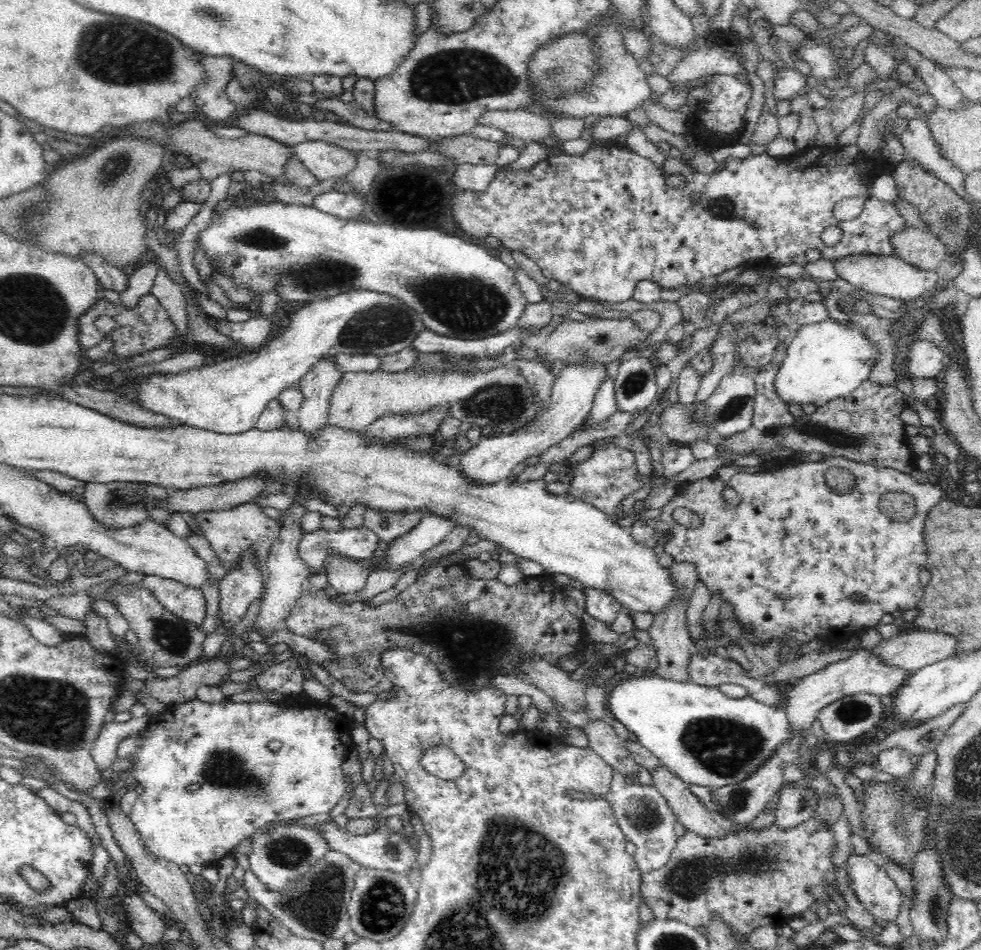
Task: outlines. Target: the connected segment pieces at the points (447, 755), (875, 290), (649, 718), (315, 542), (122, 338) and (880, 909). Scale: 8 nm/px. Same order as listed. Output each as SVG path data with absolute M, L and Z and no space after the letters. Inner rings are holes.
M444 746L430 748L420 761L420 765L428 773L444 781L456 781L464 774L461 759L450 749Z
M854 254L836 260L834 267L839 279L848 281L856 289L906 302L916 300L927 290L934 289L940 278L935 271L916 269L896 256Z
M626 677L622 678L622 681L610 692L608 697L608 703L610 703L610 711L616 717L621 724L630 732L636 735L638 742L642 744L642 747L646 748L652 755L656 756L660 760L660 765L666 766L676 776L680 777L687 784L696 784L698 786L706 786L712 789L728 786L728 784L736 784L736 782L742 782L746 780L760 769L770 758L774 757L775 751L781 748L787 741L793 738L791 725L785 710L778 706L769 706L768 704L761 704L748 696L744 698L729 698L726 694L720 692L717 687L708 687L698 684L692 684L689 682L676 682L668 679L658 677L641 677L632 678L627 680Z
M364 525L336 532L320 528L304 534L299 544L299 557L312 573L321 571L330 554L370 563L380 541L380 537Z
M151 292L142 296L136 306L131 309L124 307L122 304L116 306L105 298L98 299L78 318L78 327L80 327L79 344L83 351L95 347L107 338L114 342L115 346L112 352L116 358L129 359L144 352L172 346L180 340L179 332L172 323L168 312ZM104 314L111 316L116 321L115 330L109 335L99 332L94 323L98 316L104 316Z
M852 853L845 862L850 885L858 900L877 920L895 921L902 894L894 880L867 855Z

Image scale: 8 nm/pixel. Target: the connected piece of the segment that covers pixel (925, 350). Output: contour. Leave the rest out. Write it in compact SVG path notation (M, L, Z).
M926 340L915 341L910 346L906 362L909 378L940 378L945 370L946 353L938 345Z

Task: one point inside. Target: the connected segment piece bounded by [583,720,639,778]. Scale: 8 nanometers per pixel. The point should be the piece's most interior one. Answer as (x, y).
(603, 739)

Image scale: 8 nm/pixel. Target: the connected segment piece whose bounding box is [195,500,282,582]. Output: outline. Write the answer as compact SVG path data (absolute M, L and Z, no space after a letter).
M254 500L239 504L230 508L230 510L206 510L195 515L195 520L199 524L200 530L203 532L203 537L210 542L212 550L224 565L224 568L229 573L238 562L240 552L244 552L246 548L251 548L255 552L255 558L259 563L261 575L264 582L268 578L266 570L266 558L270 554L270 546L274 544L274 540L278 538L280 530L280 520L274 520L267 516L262 507L256 505Z

